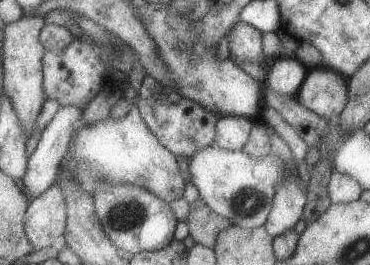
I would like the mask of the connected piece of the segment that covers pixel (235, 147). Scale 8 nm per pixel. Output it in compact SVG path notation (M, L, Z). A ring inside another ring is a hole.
M227 116L221 117L217 124L216 143L221 148L231 151L243 151L249 143L256 122L249 118Z

